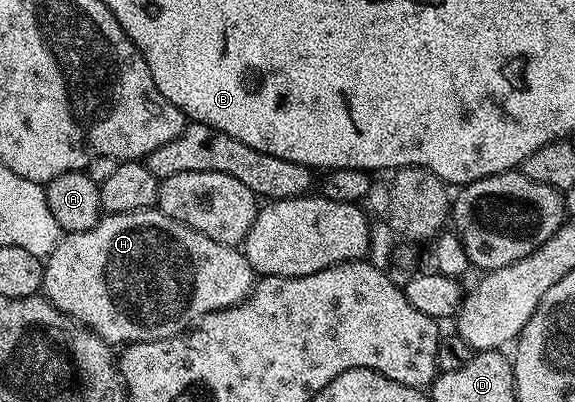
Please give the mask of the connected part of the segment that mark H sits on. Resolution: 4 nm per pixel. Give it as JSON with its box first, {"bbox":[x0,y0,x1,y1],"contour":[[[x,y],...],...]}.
{"bbox":[41,208,255,344],"contour":[[[155,208],[152,210],[133,210],[123,214],[106,214],[98,219],[95,226],[88,228],[88,232],[63,233],[59,237],[56,248],[45,259],[42,267],[41,293],[53,306],[60,308],[60,312],[72,316],[80,324],[87,326],[94,334],[100,335],[105,342],[129,344],[179,337],[183,332],[189,331],[191,327],[201,322],[205,314],[235,306],[237,302],[245,300],[250,295],[250,291],[253,290],[255,281],[254,269],[250,267],[248,260],[242,255],[241,249],[220,244],[216,240],[180,224],[180,220],[172,220],[172,216],[164,216]]]}

